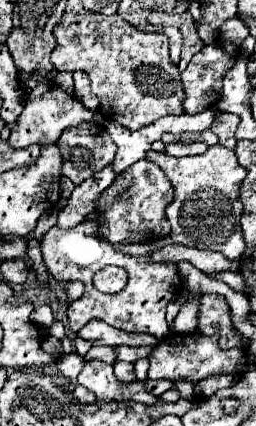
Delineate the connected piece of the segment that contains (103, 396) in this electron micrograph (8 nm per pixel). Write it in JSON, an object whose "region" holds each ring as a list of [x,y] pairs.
{"region":[[[85,361],[77,383],[89,389],[97,397],[97,403],[139,401],[145,405],[153,405],[157,401],[157,397],[147,393],[139,381],[121,383],[113,373],[113,365],[101,361]]]}

